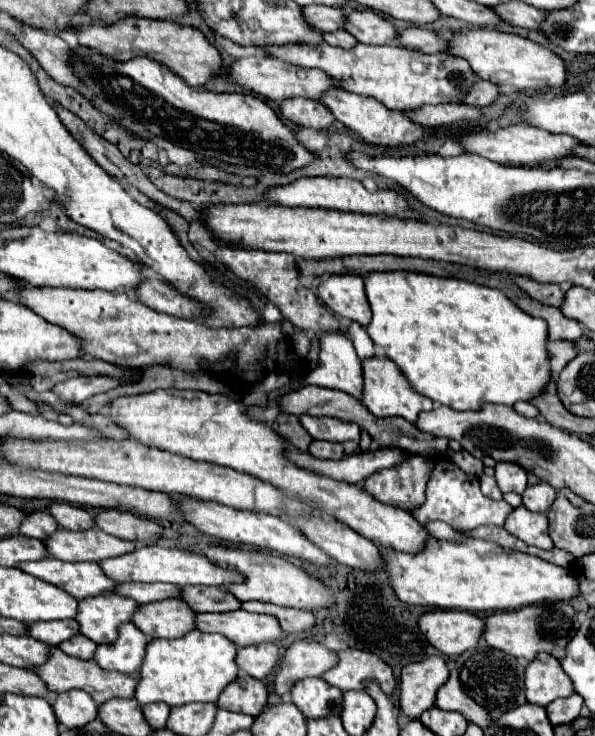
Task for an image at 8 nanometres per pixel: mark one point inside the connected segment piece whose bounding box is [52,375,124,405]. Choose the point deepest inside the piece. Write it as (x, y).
(77, 390)

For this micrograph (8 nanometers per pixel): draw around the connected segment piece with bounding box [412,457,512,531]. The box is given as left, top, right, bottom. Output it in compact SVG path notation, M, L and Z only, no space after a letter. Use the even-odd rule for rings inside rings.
M444 457L436 461L436 467L430 475L430 481L426 487L426 503L420 509L416 509L412 515L420 523L438 519L448 523L456 531L472 531L480 525L504 525L504 519L508 517L510 511L512 507L506 501L494 501L482 495L478 479L474 477L470 479L458 465L454 465L450 459Z

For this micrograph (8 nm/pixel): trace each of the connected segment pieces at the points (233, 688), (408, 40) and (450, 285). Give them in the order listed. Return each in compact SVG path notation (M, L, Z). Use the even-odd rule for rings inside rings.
M238 675L220 693L216 705L228 711L240 711L256 717L266 709L266 699L268 699L268 691L262 681L252 679L250 675Z
M404 29L398 33L398 41L402 47L412 51L424 51L424 53L438 53L446 49L446 41L438 39L434 31L430 29Z
M390 271L390 273L370 273L366 279L366 295L372 307L372 323L368 325L368 335L370 339L384 347L386 355L400 367L400 371L408 377L410 385L420 393L426 395L432 401L438 401L442 405L448 405L456 411L478 411L484 403L502 403L502 405L514 405L516 401L532 401L536 395L542 395L546 385L550 383L552 371L550 371L550 363L548 363L548 323L544 323L542 319L536 319L528 313L524 313L520 307L516 307L500 289L492 289L492 287L484 287L484 285L476 285L470 281L462 281L462 279L446 279L446 277L434 277L434 275L420 275L420 273L410 273L410 271Z

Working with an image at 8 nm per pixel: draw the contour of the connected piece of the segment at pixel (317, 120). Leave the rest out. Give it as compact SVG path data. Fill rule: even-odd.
M304 97L284 99L280 103L280 115L288 119L290 123L296 123L300 127L318 129L318 131L326 131L334 125L332 113L320 101L304 99Z

